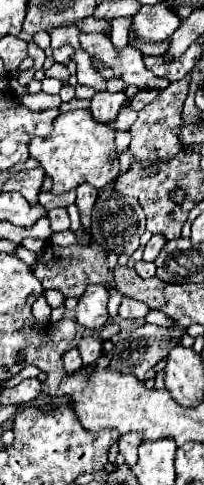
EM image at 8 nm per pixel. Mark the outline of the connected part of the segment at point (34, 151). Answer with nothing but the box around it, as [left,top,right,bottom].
[29,109,119,193]

